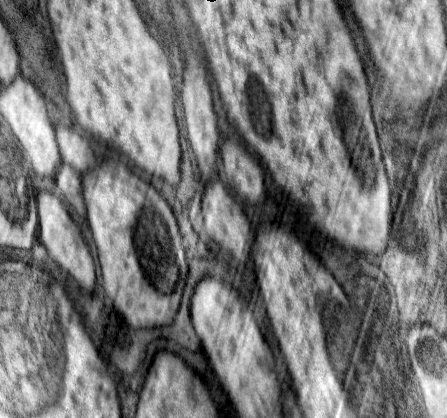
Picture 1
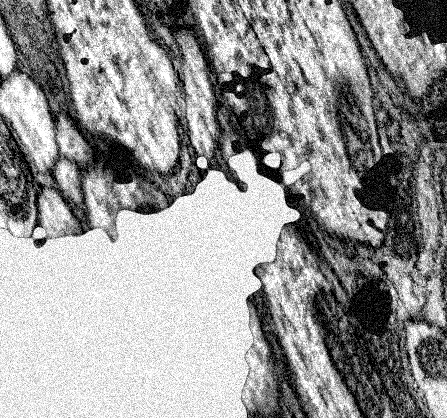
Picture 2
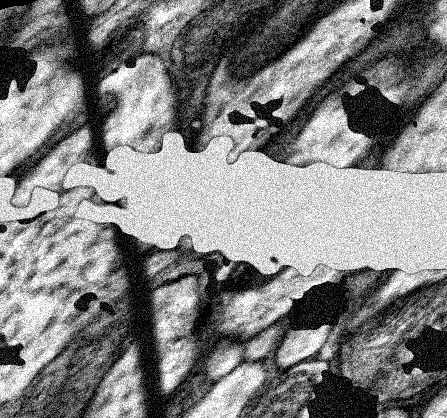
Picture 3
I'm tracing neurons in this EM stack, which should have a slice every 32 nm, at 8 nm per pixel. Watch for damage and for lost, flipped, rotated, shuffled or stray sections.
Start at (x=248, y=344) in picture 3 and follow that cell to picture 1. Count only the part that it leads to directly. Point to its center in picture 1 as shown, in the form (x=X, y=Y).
(x=67, y=180)

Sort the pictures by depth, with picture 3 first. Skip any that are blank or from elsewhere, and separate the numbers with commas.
3, 1, 2

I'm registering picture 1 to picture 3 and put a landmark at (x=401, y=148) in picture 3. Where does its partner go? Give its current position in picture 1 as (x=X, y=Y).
(x=198, y=398)

